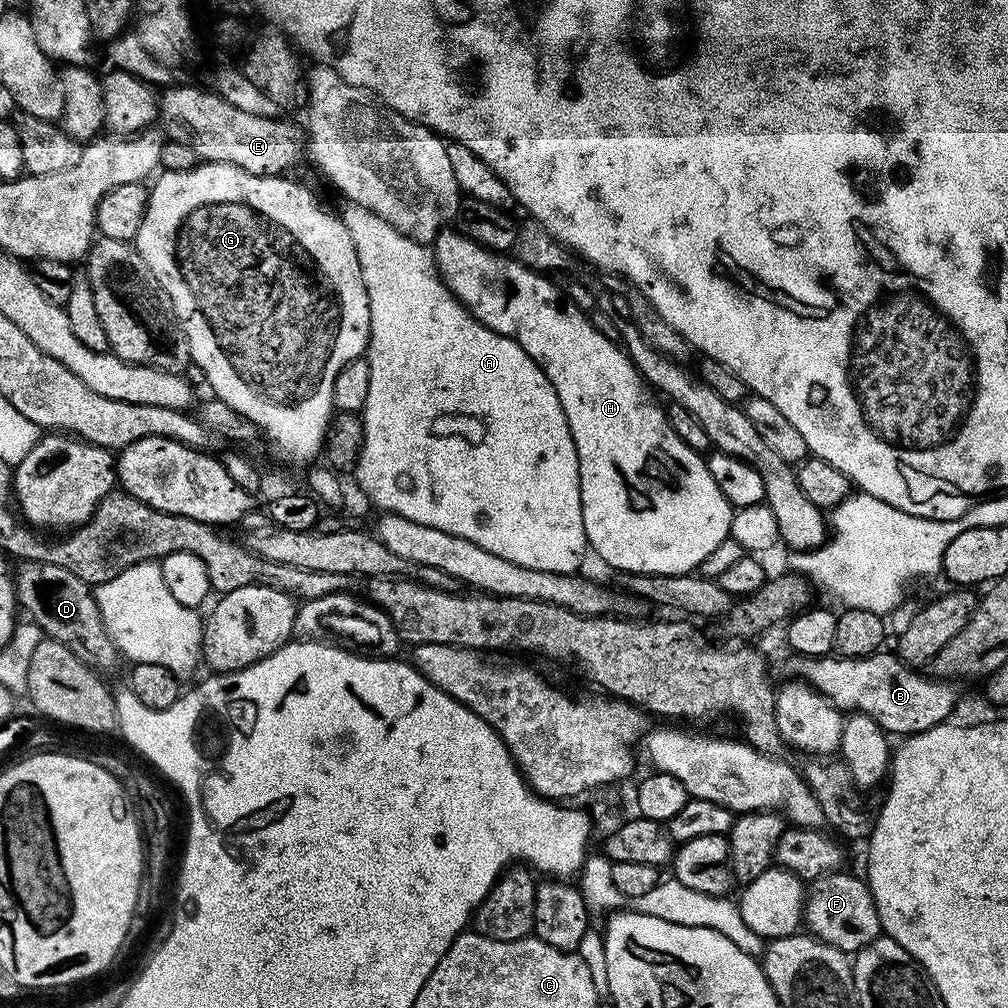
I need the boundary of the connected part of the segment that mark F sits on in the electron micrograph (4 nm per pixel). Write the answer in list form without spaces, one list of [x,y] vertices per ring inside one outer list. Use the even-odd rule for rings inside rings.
[[[847,870],[819,876],[807,885],[802,924],[817,940],[849,954],[865,948],[882,932],[878,906],[874,906],[872,891],[861,877],[859,880],[858,877],[851,876]]]

